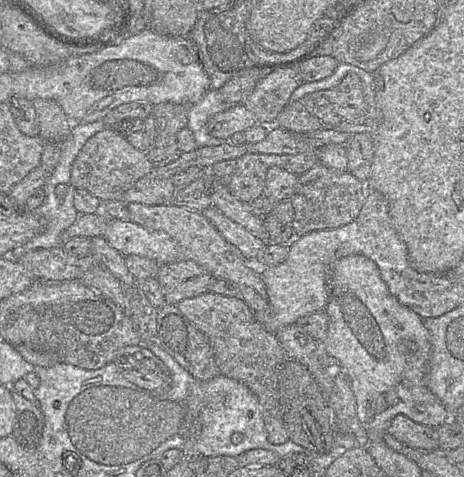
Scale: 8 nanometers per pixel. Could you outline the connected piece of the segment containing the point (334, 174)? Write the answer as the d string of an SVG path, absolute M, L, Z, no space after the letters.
M321 163L316 164L308 172L298 178L296 192L291 198L295 209L292 224L296 237L315 230L335 229L352 222L359 215L367 196L367 185L353 176L349 171L339 172Z

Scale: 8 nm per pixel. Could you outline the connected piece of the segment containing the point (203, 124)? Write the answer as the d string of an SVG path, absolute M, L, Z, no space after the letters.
M209 89L200 101L188 107L187 127L193 132L198 147L220 146L228 142L211 136L208 122L215 114L232 105L235 104L229 104L223 99L220 90Z

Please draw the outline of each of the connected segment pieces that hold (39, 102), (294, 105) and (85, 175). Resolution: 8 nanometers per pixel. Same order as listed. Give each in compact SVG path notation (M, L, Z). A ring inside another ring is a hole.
M36 98L32 103L38 119L39 136L46 142L62 143L70 134L73 122L61 106L53 100L43 98Z
M303 101L289 102L279 114L275 124L298 134L316 131L324 127L322 122L307 109Z
M117 128L106 129L92 136L78 154L71 171L71 183L76 189L84 189L99 198L102 202L123 201L125 193L145 175L149 174L155 165L149 160L147 152L134 148Z

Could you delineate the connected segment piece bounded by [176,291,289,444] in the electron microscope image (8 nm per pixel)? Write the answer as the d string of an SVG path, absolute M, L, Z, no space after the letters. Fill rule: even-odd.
M207 291L176 304L179 311L209 339L220 374L247 386L258 398L268 440L282 444L289 440L282 417L279 368L289 359L275 335L266 331L241 297Z

